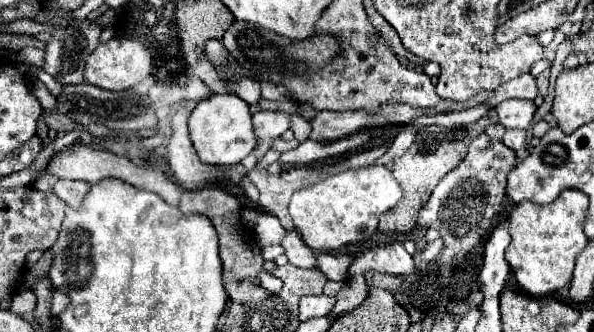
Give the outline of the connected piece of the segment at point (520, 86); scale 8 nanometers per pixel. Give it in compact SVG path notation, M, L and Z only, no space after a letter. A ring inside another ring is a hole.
M525 74L525 76L519 76L515 80L509 80L509 82L501 84L497 90L493 90L491 98L487 98L485 104L489 108L495 108L497 104L501 104L507 98L527 98L527 100L533 100L535 96L537 96L535 78L531 74Z

